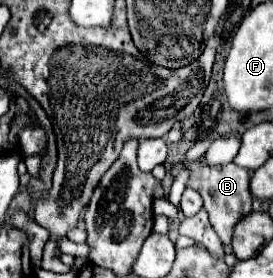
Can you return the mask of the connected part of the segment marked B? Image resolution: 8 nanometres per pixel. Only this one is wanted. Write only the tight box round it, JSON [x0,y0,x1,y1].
[171,159,253,245]

